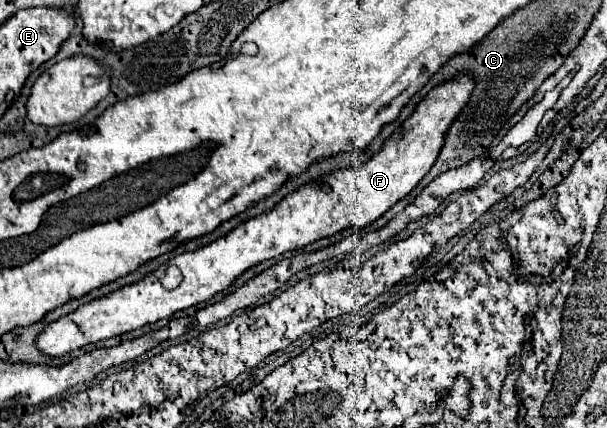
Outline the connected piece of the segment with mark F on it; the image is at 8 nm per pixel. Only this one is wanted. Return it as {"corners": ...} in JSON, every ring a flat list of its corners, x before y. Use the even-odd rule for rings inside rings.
{"corners":[[462,74,462,78,436,86,406,120,404,125,411,127,410,130,402,129,394,133,386,140,382,150,376,156,372,156,364,166,344,168,338,174,334,174,336,176,334,190,330,190,330,176,326,176,322,182,302,186,298,192,286,196,274,210,250,218,224,238,218,238,216,242,200,250,172,258,172,264,178,266,184,274,184,280,178,288,174,290,162,288,160,280,164,278,164,270,156,270,148,274,144,280,120,288,104,298,92,300,80,306,76,312,52,322,38,336,36,346,48,356,64,356,90,342,114,338,118,334,158,322,162,318,172,316,178,310,190,308,194,304,212,298,214,294,226,290,242,272,264,260,276,258,290,250,300,250,306,244,334,236,344,228,368,226,370,222,380,218,390,206,402,200,432,168,442,148,446,130,460,114,460,110,466,106,472,88,474,80,468,74]]}

